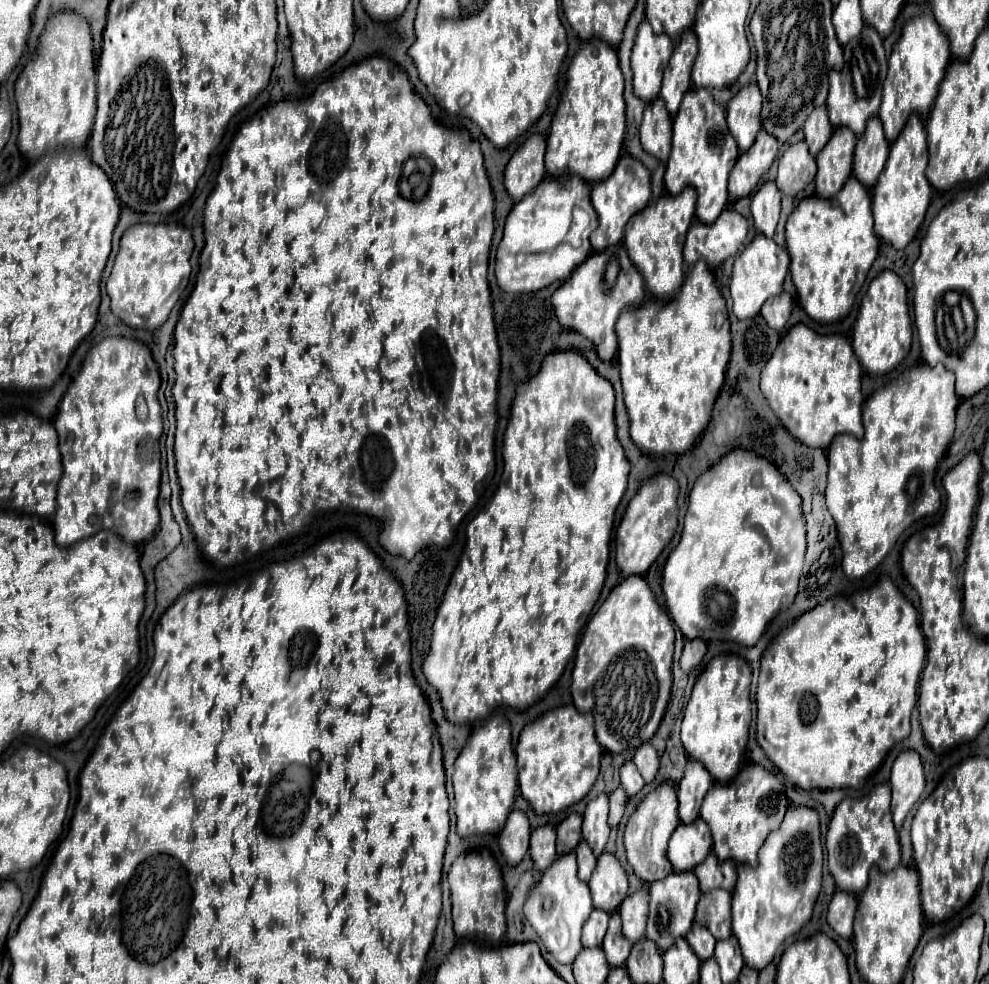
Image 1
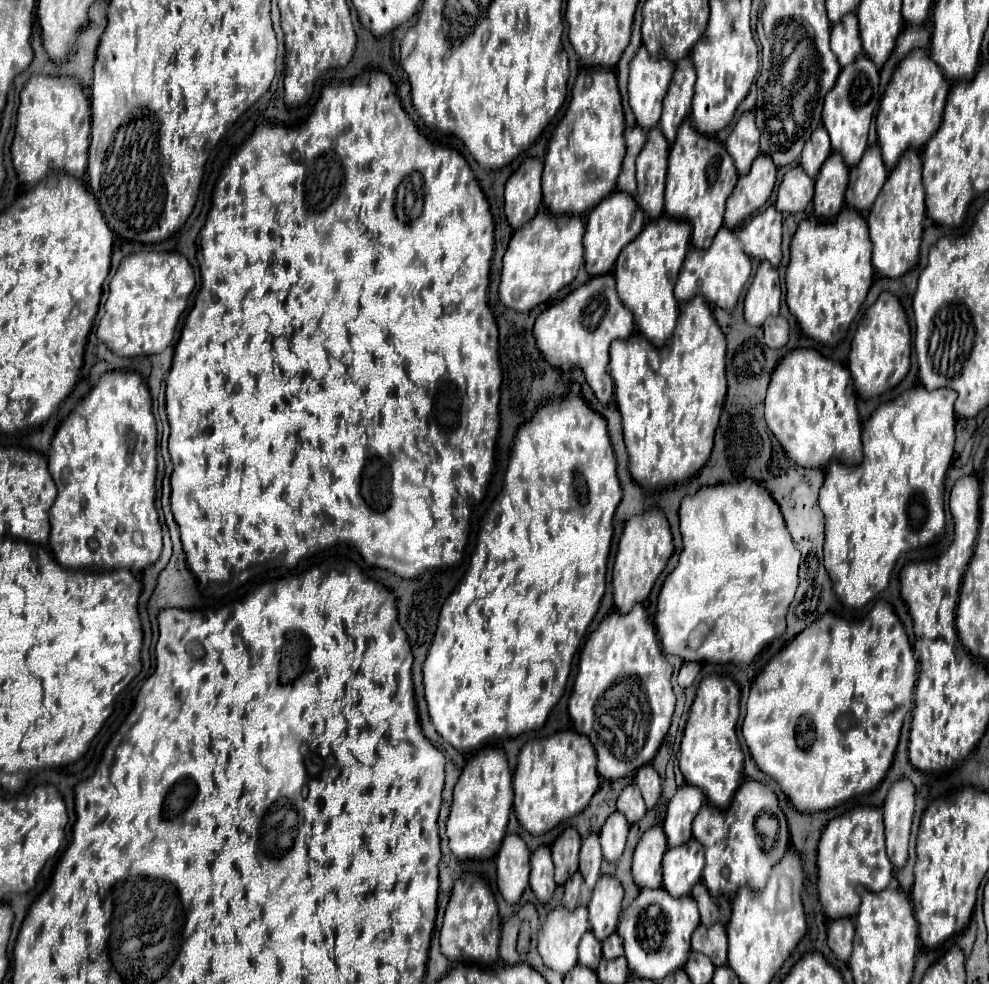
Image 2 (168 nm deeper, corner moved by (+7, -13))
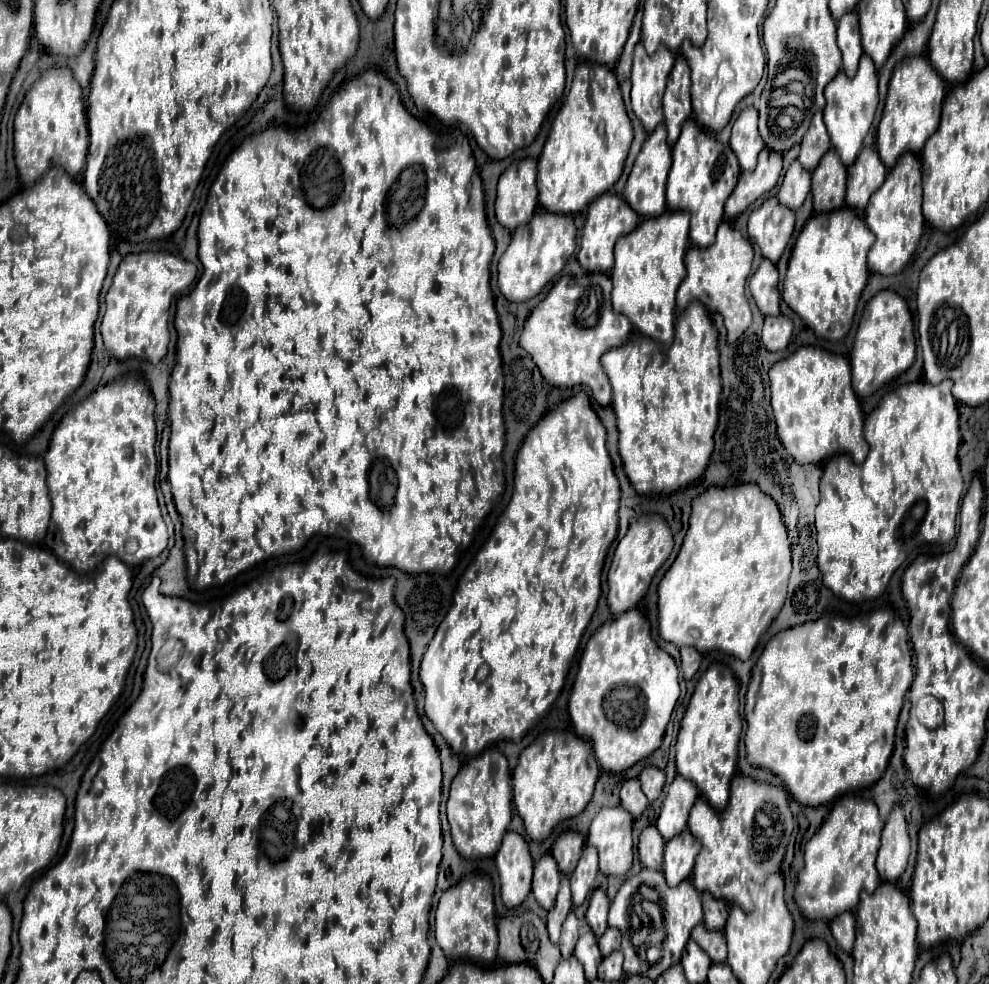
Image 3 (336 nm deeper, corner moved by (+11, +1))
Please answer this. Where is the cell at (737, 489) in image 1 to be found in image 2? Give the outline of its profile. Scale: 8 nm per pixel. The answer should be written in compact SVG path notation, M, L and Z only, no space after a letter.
M754 480L706 486L682 500L680 532L684 550L658 596L656 630L662 650L696 662L750 664L772 640L784 634L786 612L798 588L800 552L786 530L780 506Z

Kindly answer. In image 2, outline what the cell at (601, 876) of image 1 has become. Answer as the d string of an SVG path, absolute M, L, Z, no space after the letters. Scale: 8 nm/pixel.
M602 876L598 880L588 906L588 920L592 926L590 930L596 936L596 940L602 942L616 932L618 914L622 910L622 896L624 890L616 878Z

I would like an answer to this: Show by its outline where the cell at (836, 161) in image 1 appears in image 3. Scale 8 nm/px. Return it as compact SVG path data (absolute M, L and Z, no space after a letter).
M828 150L818 168L812 172L814 212L832 212L844 206L846 166L840 162L836 150Z

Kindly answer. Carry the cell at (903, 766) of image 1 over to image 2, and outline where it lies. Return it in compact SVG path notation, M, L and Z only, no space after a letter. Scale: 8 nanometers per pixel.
M900 780L890 788L884 804L886 826L886 854L894 870L904 868L908 862L910 828L914 814L914 786L910 780Z

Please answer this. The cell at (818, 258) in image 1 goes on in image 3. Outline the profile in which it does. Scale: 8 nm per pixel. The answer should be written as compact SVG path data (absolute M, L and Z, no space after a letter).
M848 206L834 212L814 214L802 226L788 260L784 300L806 324L826 340L842 340L852 326L860 294L868 282L866 254L874 234Z

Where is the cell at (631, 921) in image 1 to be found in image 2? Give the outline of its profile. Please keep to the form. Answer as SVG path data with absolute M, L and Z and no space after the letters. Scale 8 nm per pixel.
M618 934L608 936L608 940L602 942L602 952L604 952L606 960L614 960L614 958L622 956L624 954L624 944L622 944L620 936Z

